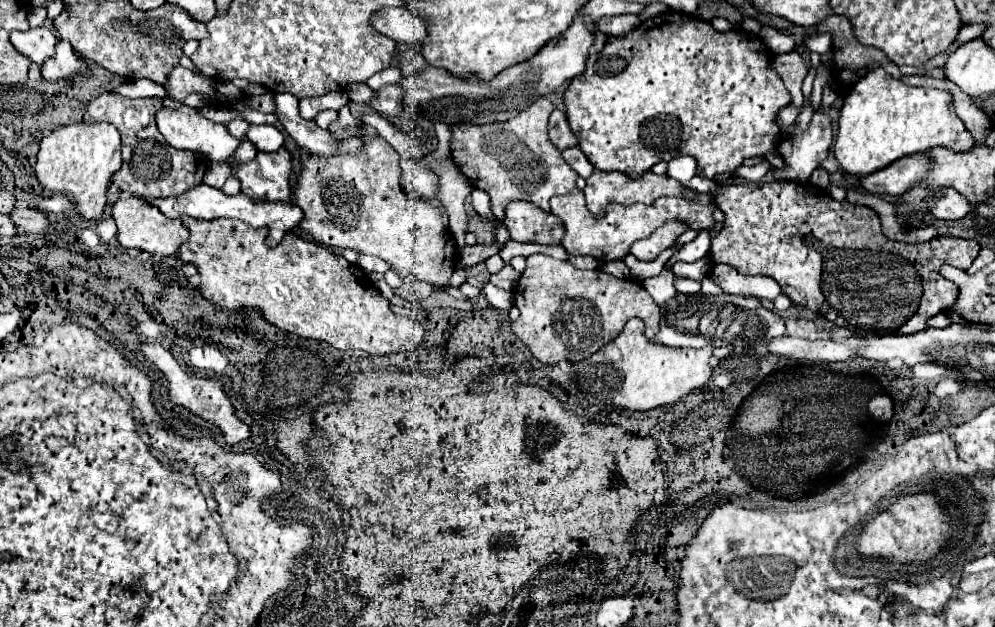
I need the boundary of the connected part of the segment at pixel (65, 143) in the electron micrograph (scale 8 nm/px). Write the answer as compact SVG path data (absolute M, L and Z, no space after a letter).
M71 122L55 128L41 140L37 154L37 180L43 188L65 194L77 204L83 218L99 218L105 208L105 194L111 174L121 168L121 140L119 130L107 122Z

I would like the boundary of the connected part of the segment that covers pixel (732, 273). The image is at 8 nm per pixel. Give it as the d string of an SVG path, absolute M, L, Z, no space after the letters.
M717 264L709 278L723 288L723 292L727 294L739 294L739 296L755 296L759 300L767 298L773 300L781 288L779 284L769 278L769 276L749 276L749 274L739 274L735 268L727 266L727 264Z

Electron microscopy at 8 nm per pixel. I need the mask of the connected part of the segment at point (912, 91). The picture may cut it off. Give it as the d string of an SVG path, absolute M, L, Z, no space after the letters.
M875 68L845 98L839 114L839 130L833 140L833 154L845 172L865 176L903 156L927 152L935 146L945 146L955 152L973 146L971 132L953 110L951 94L945 90L907 86L883 68Z

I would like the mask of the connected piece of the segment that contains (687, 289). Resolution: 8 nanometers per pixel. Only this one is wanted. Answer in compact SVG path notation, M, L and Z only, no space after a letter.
M677 280L675 288L677 288L677 292L681 292L685 296L691 296L691 294L697 294L701 290L701 284L695 282L695 280Z

